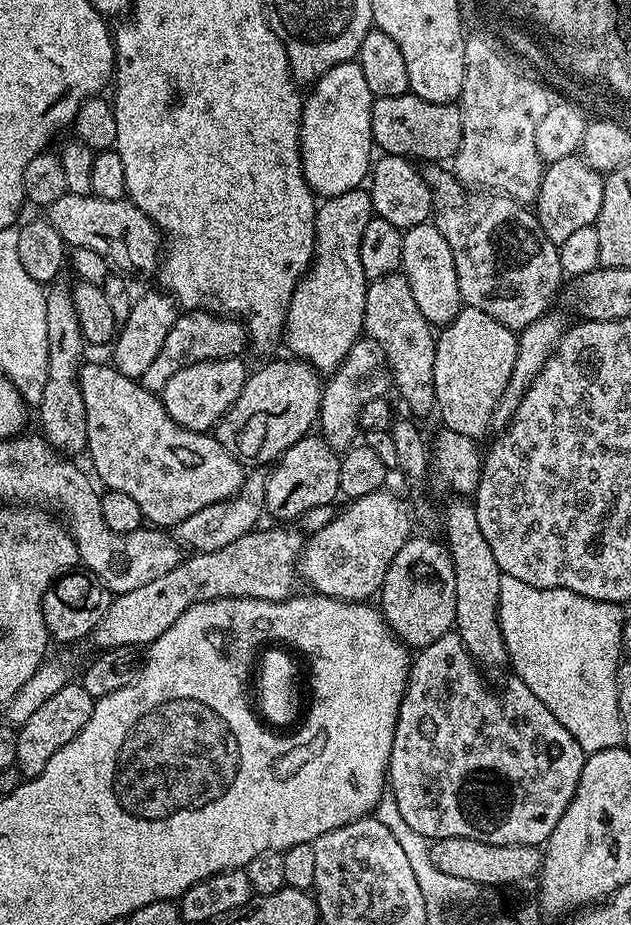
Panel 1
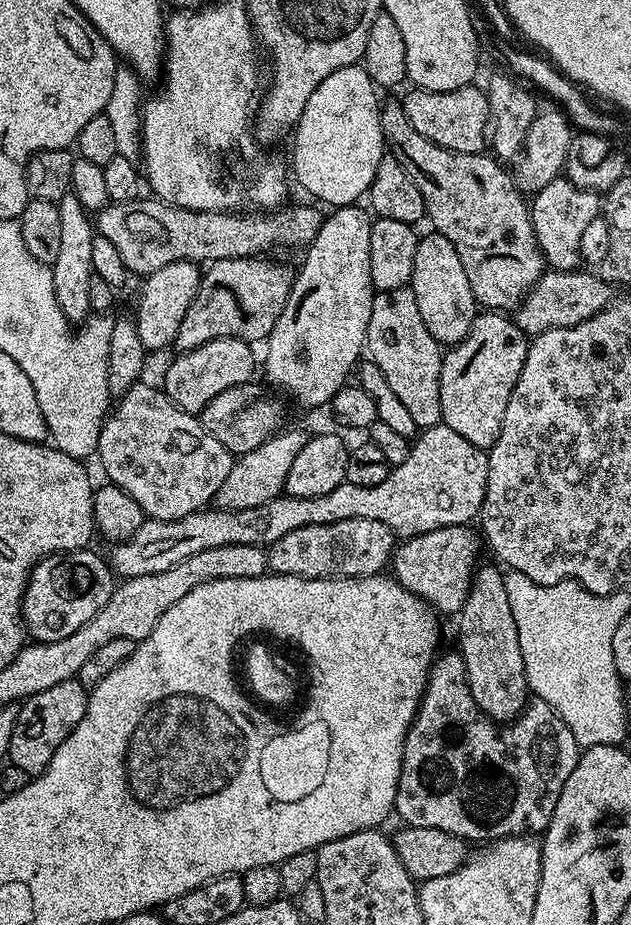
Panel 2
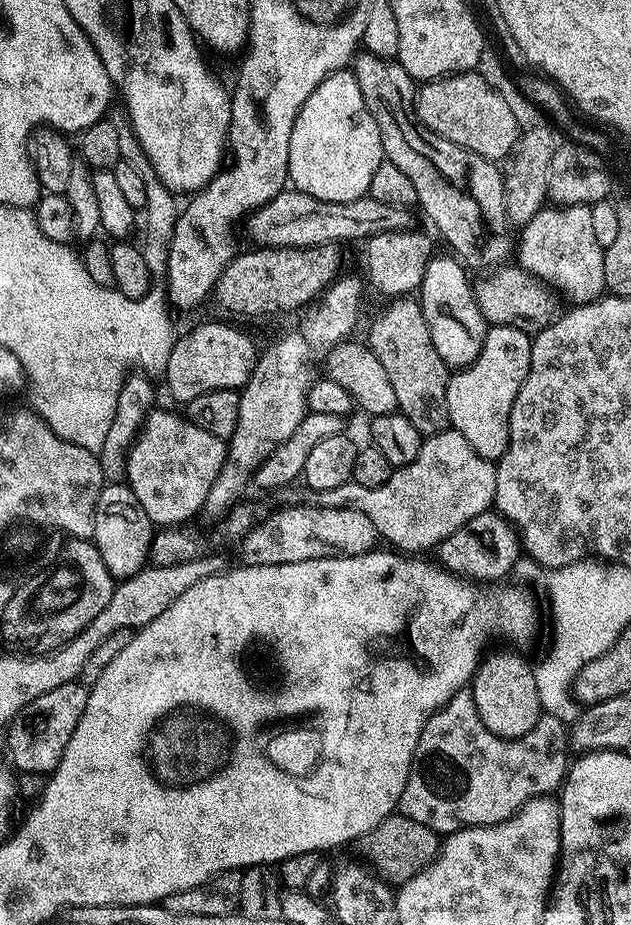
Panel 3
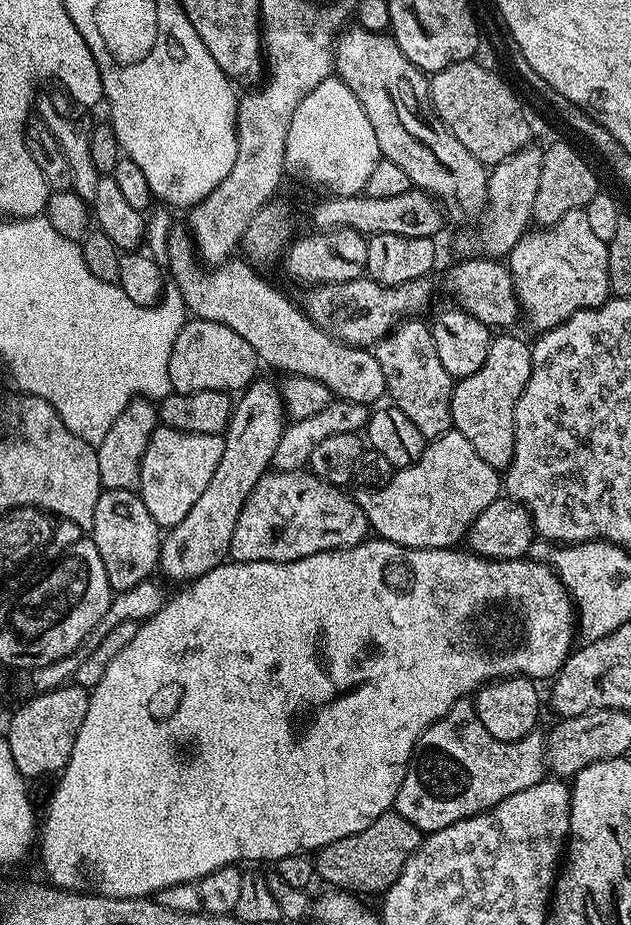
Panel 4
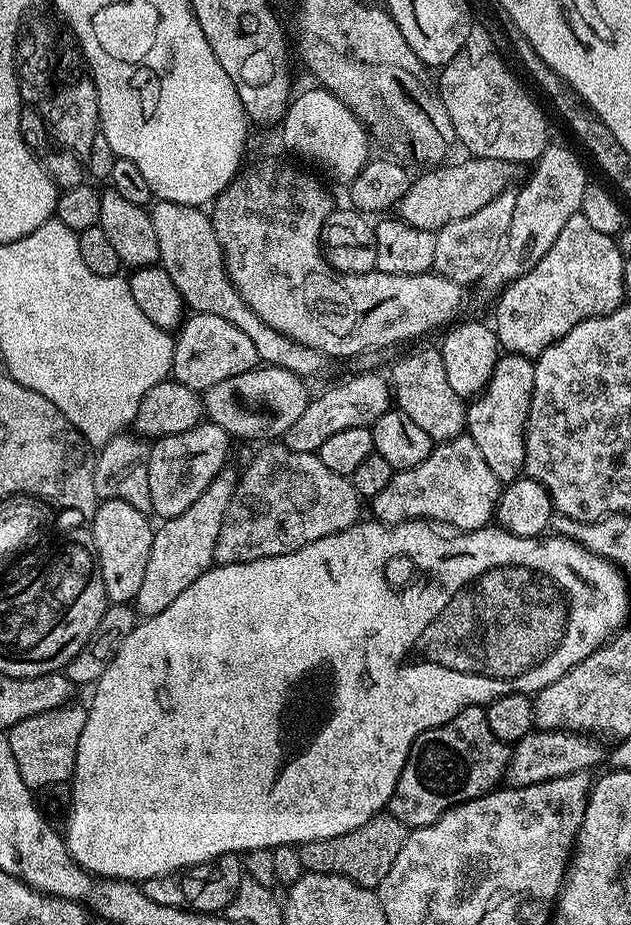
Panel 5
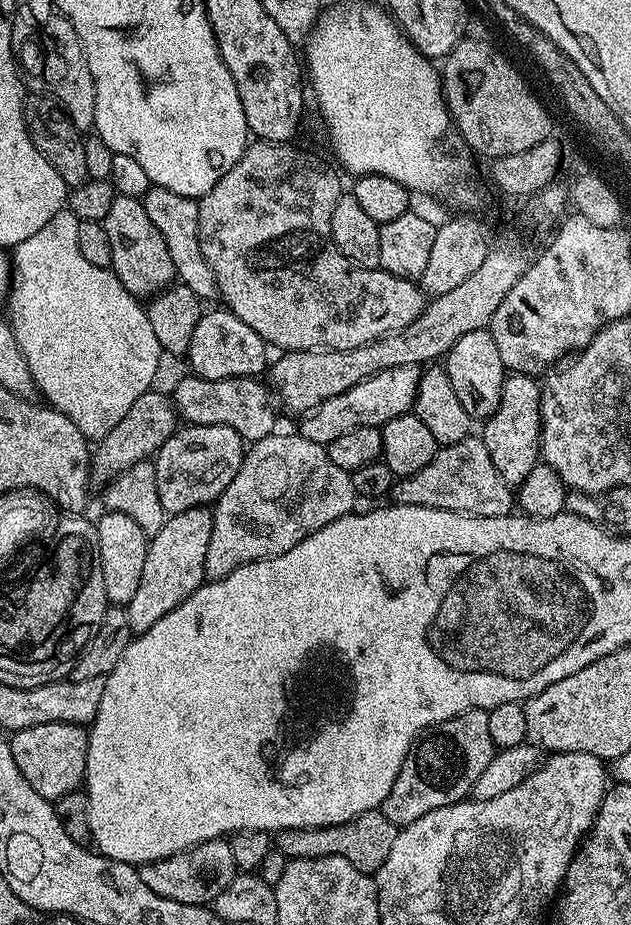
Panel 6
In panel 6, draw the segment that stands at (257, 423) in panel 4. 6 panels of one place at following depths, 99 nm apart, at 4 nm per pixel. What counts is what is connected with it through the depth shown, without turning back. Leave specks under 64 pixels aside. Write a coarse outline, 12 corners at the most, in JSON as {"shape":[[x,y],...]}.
{"shape":[[212,508],[171,513],[126,606],[150,630],[205,583]]}

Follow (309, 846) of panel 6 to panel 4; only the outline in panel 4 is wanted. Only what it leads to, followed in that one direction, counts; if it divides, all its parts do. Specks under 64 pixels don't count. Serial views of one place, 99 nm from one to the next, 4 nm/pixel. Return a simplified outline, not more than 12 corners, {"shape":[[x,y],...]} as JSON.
{"shape":[[396,811],[316,849],[333,889],[383,892],[420,848]]}

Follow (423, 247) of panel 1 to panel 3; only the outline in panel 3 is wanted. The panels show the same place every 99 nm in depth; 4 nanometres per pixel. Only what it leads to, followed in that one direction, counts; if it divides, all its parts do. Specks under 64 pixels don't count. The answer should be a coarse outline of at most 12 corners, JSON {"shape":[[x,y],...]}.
{"shape":[[433,255],[418,299],[434,350],[467,368],[490,325],[455,255]]}

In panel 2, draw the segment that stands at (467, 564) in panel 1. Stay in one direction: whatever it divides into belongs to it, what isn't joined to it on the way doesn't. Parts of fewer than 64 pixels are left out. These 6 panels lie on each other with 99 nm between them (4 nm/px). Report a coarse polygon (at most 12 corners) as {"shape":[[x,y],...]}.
{"shape":[[481,563],[458,613],[474,702],[511,722],[530,693],[504,572]]}

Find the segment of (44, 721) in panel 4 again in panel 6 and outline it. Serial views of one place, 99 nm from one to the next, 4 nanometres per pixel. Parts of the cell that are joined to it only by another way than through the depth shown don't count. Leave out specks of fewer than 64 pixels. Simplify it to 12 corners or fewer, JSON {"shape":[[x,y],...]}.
{"shape":[[87,727],[11,733],[14,762],[42,798],[83,785]]}

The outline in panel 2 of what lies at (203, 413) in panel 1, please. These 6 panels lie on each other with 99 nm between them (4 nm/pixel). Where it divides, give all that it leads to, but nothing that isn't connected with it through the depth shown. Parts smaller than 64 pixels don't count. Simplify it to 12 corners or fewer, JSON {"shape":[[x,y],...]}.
{"shape":[[218,338],[180,352],[162,390],[182,410],[258,372],[253,345]]}

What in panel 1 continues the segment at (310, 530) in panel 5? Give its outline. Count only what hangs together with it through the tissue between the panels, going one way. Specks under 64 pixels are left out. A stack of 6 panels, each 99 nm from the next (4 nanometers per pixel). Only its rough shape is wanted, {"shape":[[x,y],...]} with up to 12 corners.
{"shape":[[388,491],[307,537],[319,595],[364,602],[414,532]]}

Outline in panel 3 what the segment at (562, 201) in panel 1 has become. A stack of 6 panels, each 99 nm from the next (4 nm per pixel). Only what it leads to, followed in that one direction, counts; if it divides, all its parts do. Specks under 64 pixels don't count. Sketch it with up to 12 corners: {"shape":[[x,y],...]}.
{"shape":[[587,204],[540,208],[519,267],[573,305],[600,299],[604,249]]}

